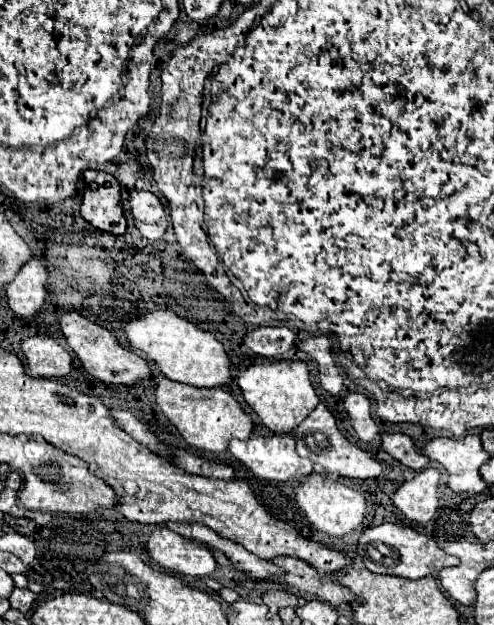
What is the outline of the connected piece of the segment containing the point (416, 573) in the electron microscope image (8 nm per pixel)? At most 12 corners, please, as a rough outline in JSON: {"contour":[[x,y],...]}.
{"contour":[[395,523],[357,543],[373,573],[405,579],[459,563],[419,531]]}

